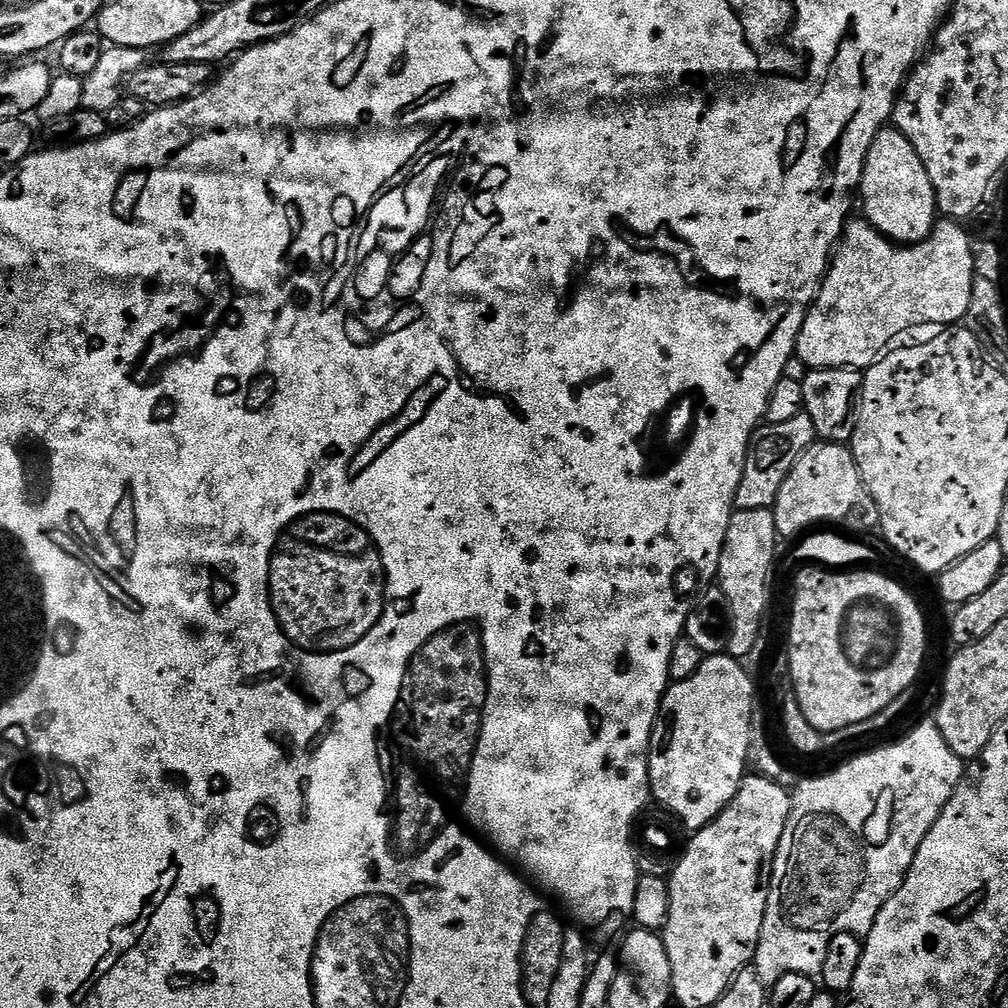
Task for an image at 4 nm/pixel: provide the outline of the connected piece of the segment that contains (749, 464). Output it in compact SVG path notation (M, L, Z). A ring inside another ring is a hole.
M802 411L798 418L789 418L777 424L761 423L748 443L746 466L742 474L742 482L738 482L736 491L736 508L739 510L762 510L776 505L778 490L782 490L782 482L794 470L794 462L802 458L806 449L817 443L818 437L814 430L814 422L810 422L808 413Z

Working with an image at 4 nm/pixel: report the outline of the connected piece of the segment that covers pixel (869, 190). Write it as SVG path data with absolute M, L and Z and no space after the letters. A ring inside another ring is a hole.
M885 126L870 142L860 179L858 200L864 203L863 219L893 244L907 246L926 239L938 223L936 191L918 158L918 150L894 126Z

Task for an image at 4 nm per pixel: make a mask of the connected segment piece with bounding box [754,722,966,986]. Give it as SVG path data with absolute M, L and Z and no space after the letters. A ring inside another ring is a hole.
M927 722L917 723L916 728L908 733L906 743L900 747L889 748L887 751L878 752L876 755L868 756L867 759L858 760L855 763L848 760L840 765L843 772L837 772L833 767L826 771L825 776L813 775L808 784L794 790L792 817L788 820L788 828L784 831L784 837L776 851L776 859L772 862L768 905L762 922L762 934L754 957L754 967L758 978L762 978L762 982L769 986L776 984L786 974L806 974L815 977L826 962L826 950L830 946L830 942L838 934L849 932L861 938L867 937L884 903L902 886L902 882L914 862L918 846L922 846L922 838L926 838L926 834L934 826L934 822L938 822L942 810L952 801L952 795L956 793L956 789L960 787L966 776L965 761L961 760L958 754L954 754L954 750L950 750L950 746L946 746L946 738L942 738L938 726Z

